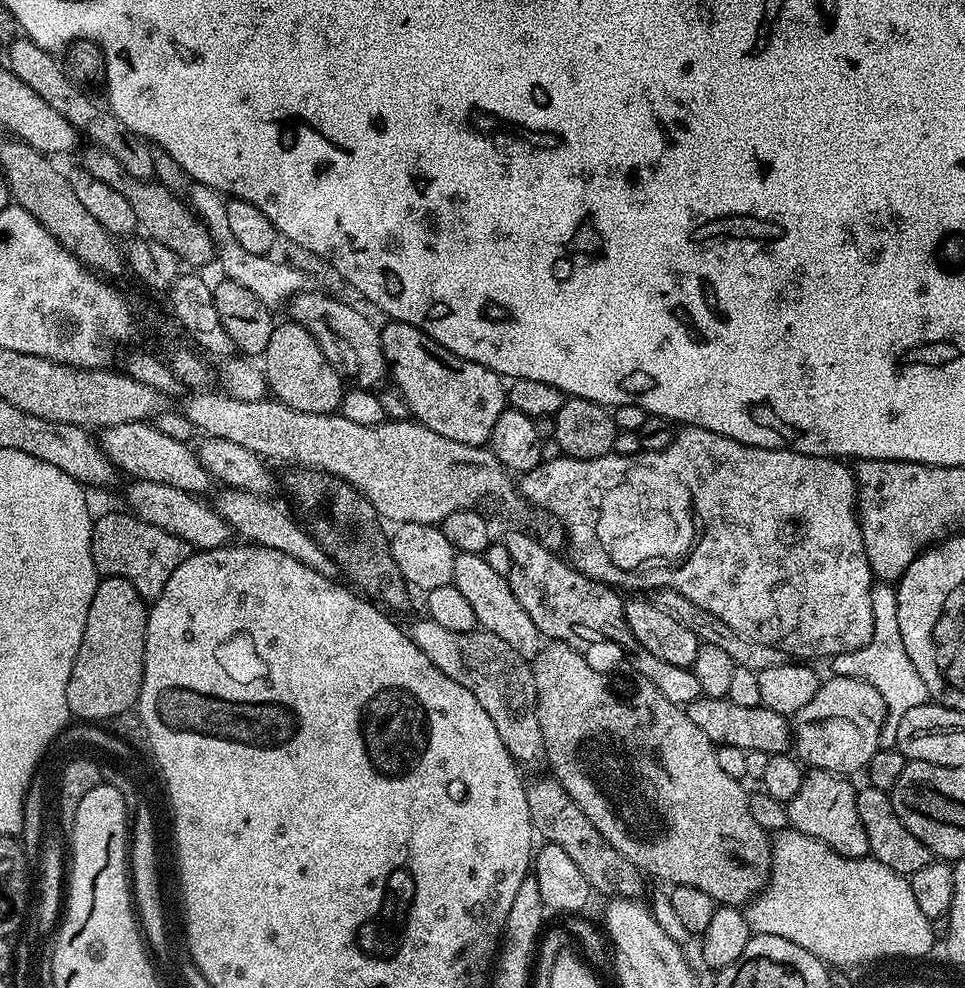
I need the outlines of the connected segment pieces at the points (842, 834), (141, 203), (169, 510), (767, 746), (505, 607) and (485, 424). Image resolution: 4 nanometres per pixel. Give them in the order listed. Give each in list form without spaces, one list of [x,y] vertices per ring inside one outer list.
[[[809,771],[802,790],[787,801],[788,823],[795,831],[830,846],[838,855],[862,860],[869,855],[866,830],[862,830],[862,818],[858,818],[856,788],[848,780],[834,772]]]
[[[126,175],[123,177],[122,185],[118,186],[118,190],[130,202],[137,225],[142,230],[143,228],[146,230],[149,239],[168,246],[185,265],[208,264],[211,260],[213,263],[212,233],[208,231],[203,223],[200,222],[199,224],[195,220],[168,186],[154,180],[142,181],[132,175]]]
[[[136,480],[132,488],[131,511],[139,520],[147,524],[153,524],[155,528],[166,530],[166,534],[182,538],[189,547],[197,551],[225,547],[233,539],[234,531],[219,511],[216,511],[198,501],[193,493],[183,492],[174,486],[166,486],[162,482],[150,482],[149,480]]]
[[[700,696],[694,702],[683,705],[684,713],[719,746],[738,746],[743,752],[764,751],[769,754],[784,754],[792,744],[792,726],[789,717],[778,714],[763,706],[734,706],[727,699],[719,700],[709,696]]]
[[[457,551],[454,558],[454,578],[452,583],[462,590],[462,594],[470,601],[474,609],[474,618],[483,631],[494,634],[506,642],[516,655],[529,662],[535,660],[542,647],[542,637],[538,626],[534,626],[530,614],[522,610],[522,602],[514,598],[514,590],[510,590],[507,576],[498,574],[491,567],[484,554],[464,553]]]
[[[388,320],[379,329],[379,333],[380,345],[384,348],[384,359],[388,361],[391,379],[396,379],[409,410],[413,412],[409,413],[419,423],[434,430],[434,434],[442,434],[442,438],[454,438],[454,442],[462,442],[475,448],[487,445],[491,441],[494,426],[506,407],[506,384],[500,375],[478,362],[446,350],[421,328],[415,328],[401,320]]]

